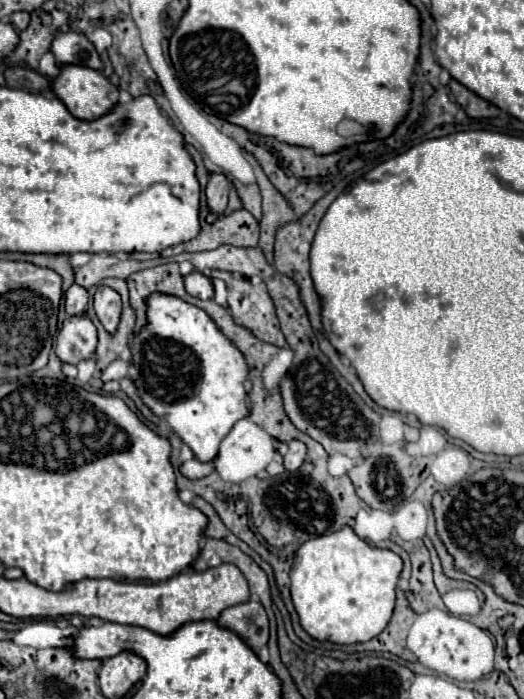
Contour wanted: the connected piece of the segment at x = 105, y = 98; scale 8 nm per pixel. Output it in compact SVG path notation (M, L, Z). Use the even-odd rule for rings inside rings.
M75 64L61 66L61 74L55 80L51 78L51 90L81 120L99 118L119 98L117 86L101 72Z

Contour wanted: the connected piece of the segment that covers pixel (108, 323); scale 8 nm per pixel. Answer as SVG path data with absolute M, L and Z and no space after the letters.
M99 286L95 292L95 312L105 330L115 332L121 314L121 296L107 286Z

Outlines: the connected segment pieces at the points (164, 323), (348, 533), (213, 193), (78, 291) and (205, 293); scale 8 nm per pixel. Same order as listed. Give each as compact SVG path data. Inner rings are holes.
M153 292L145 300L147 322L133 336L133 360L131 364L141 370L135 380L135 388L143 404L159 418L169 422L171 430L193 450L195 458L201 462L211 462L217 456L221 440L229 434L233 424L247 416L247 364L243 354L233 346L233 342L217 328L217 324L205 314L205 310L163 292Z
M349 526L305 542L291 568L291 598L303 630L321 642L355 644L379 636L391 620L401 558L361 540Z
M213 174L205 194L207 194L207 204L211 208L211 214L207 216L209 222L213 222L217 216L221 216L225 212L227 206L227 196L229 196L229 188L231 188L231 180L225 174Z
M73 284L67 292L65 292L65 312L69 316L73 314L83 314L85 308L87 308L87 300L89 300L89 294L85 288Z
M193 272L189 276L185 276L185 290L195 296L195 298L201 298L201 300L209 300L213 298L213 284L211 284L211 278L207 278L205 274L201 272Z

